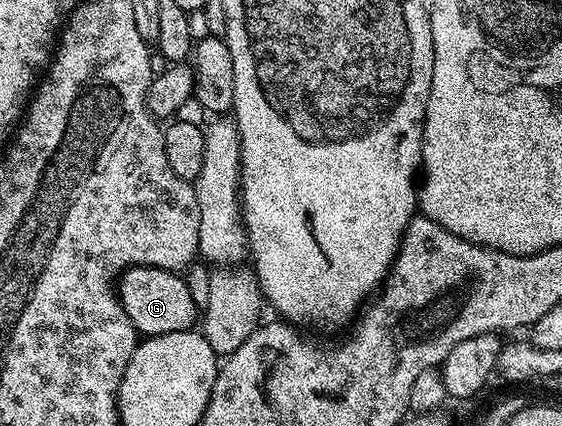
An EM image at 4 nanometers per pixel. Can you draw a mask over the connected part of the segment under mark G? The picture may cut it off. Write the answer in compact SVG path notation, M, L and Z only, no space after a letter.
M131 266L122 271L117 279L116 293L124 312L128 312L128 320L132 320L142 336L193 330L200 318L200 307L188 293L185 277L172 270L161 270L155 266Z

